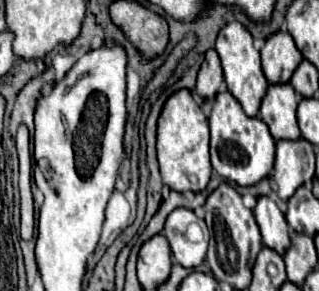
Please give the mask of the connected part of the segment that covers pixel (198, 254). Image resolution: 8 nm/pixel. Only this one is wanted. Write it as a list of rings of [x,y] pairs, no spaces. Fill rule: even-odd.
[[[175,209],[165,223],[163,235],[169,241],[173,259],[185,267],[185,269],[193,269],[199,267],[205,261],[205,253],[207,253],[207,243],[209,243],[209,231],[205,227],[205,223],[189,209]],[[197,223],[203,231],[203,239],[201,241],[193,241],[187,233],[189,225]]]

